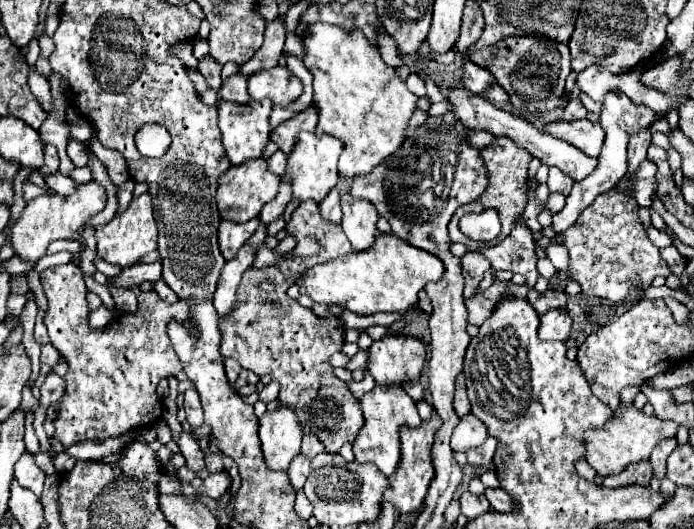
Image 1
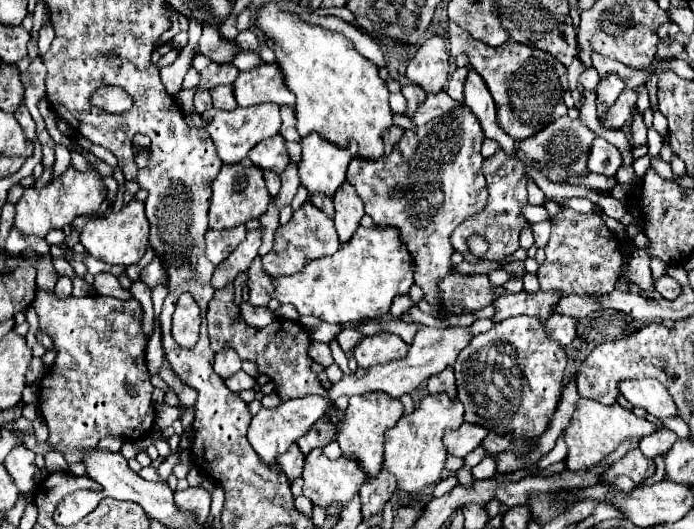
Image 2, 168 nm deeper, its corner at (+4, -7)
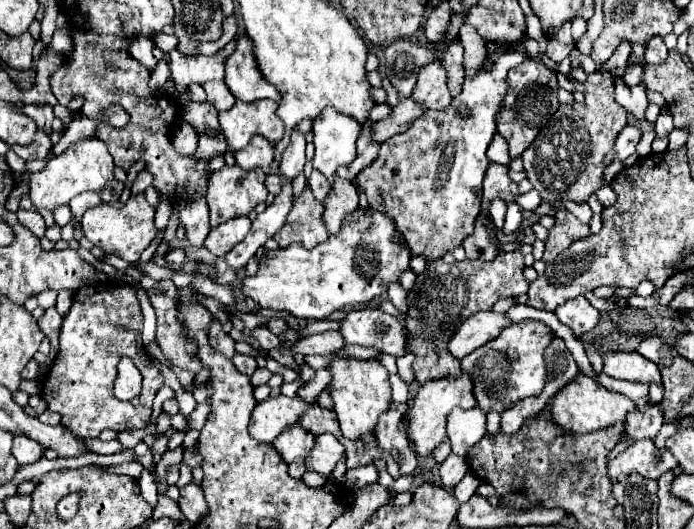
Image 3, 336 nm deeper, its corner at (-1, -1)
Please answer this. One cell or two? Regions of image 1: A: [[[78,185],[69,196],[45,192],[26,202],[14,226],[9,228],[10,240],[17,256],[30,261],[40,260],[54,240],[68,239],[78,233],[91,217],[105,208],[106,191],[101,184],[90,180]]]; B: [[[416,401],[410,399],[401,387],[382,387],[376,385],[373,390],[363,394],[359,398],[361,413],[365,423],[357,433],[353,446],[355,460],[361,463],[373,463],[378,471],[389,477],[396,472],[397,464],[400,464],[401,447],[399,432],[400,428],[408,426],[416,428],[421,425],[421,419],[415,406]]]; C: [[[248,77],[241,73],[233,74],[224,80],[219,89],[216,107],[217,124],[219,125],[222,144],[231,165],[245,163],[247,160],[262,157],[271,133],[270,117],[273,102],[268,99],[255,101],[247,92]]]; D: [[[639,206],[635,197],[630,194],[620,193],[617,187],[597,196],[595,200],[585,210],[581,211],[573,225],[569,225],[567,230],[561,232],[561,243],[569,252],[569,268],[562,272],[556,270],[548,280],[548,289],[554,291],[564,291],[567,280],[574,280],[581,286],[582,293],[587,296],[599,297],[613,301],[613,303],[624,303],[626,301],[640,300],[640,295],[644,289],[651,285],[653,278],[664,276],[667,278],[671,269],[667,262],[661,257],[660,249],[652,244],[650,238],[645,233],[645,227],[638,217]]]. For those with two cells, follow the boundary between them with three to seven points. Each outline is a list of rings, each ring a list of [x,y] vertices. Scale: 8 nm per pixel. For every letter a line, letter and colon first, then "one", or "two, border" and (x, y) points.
A: one
B: one
C: two, border (219, 98), (221, 97), (236, 103), (245, 103), (249, 99), (251, 100)
D: one

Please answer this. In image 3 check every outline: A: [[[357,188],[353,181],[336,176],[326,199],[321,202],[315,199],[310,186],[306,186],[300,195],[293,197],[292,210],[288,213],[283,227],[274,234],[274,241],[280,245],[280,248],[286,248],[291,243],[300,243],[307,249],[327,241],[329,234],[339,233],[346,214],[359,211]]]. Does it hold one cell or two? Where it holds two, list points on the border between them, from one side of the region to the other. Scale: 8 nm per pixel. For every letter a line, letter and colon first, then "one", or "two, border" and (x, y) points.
A: two, border (323, 202), (321, 221), (329, 233)

